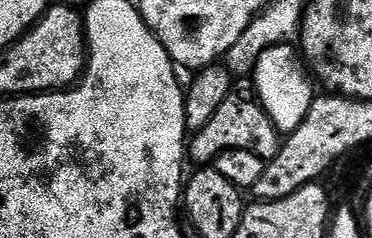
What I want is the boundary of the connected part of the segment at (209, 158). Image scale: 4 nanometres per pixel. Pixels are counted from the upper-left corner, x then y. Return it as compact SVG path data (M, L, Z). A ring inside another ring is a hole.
M247 77L240 78L237 86L229 97L221 104L221 109L213 113L209 123L200 131L194 132L189 139L189 159L195 165L214 164L215 158L223 151L229 149L249 149L255 151L257 157L269 161L277 157L281 146L281 133L275 128L275 123L267 115L256 96L252 80Z

